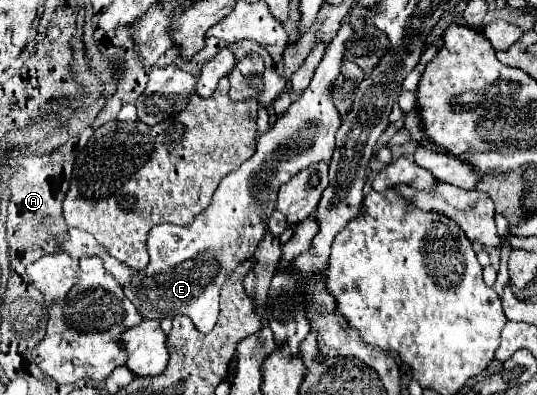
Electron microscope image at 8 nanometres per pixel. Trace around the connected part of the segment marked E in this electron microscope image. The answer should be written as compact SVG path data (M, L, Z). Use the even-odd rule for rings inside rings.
M346 19L316 67L308 89L290 105L286 115L278 117L258 139L256 153L242 163L242 167L222 179L212 203L192 225L156 225L150 229L146 241L150 247L150 263L146 269L134 271L130 285L124 285L124 295L144 319L162 321L174 315L188 315L200 333L212 331L218 319L220 287L228 277L228 271L232 271L236 263L250 259L252 251L256 251L256 245L266 233L266 221L276 209L278 187L308 169L312 163L330 163L332 159L336 131L342 121L332 103L330 85L332 79L340 75L344 43L348 37L352 37L352 27ZM156 309L162 309L164 313L158 315Z

